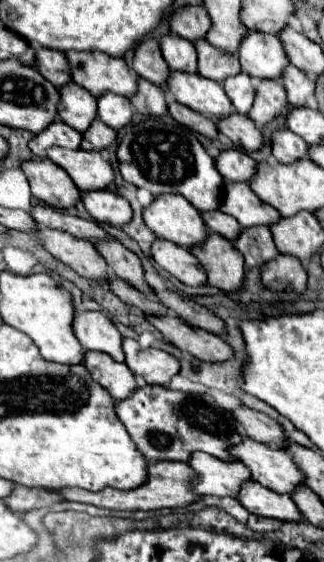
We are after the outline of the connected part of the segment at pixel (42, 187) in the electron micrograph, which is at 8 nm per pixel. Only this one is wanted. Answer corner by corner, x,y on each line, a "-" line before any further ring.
25,161
21,169
29,179
33,197
45,205
55,209
69,209
81,201
81,191
75,187
71,177
53,161

